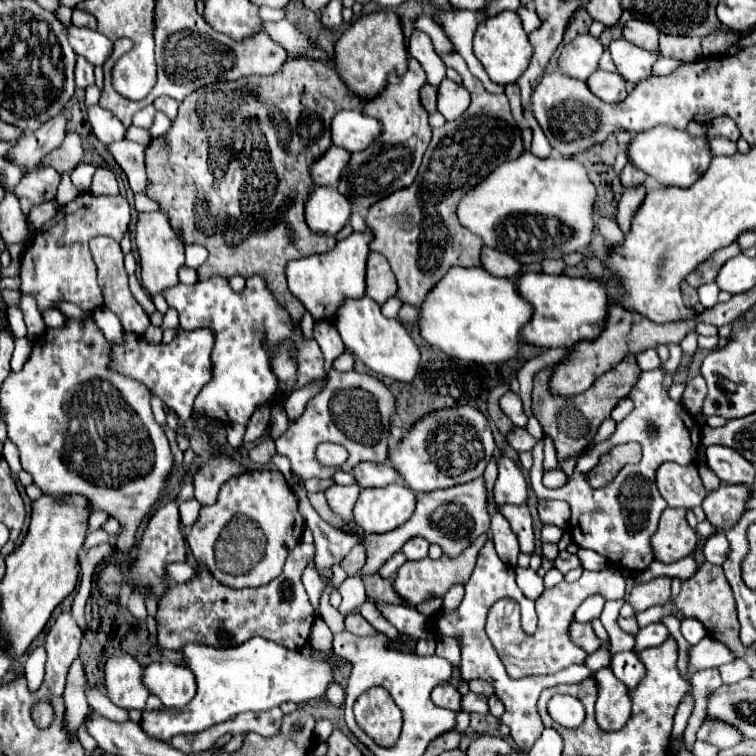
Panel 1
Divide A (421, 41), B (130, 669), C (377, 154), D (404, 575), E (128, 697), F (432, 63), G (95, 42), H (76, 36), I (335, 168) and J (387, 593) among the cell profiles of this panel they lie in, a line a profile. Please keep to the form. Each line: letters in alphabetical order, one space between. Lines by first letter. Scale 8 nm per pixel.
A F
B E
C
D
G H
I
J

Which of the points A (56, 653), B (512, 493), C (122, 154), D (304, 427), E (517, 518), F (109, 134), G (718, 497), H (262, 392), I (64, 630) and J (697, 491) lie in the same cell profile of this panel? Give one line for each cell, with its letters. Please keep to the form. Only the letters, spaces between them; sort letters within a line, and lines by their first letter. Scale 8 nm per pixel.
A I
B
C
D
E
F
G
H
J

